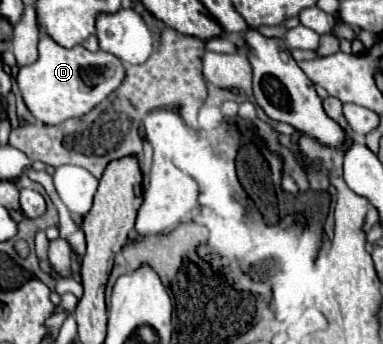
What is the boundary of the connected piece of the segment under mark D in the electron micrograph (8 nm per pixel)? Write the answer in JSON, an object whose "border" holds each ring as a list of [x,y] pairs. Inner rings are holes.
{"border":[[[48,34],[40,36],[38,52],[40,58],[30,66],[22,66],[16,80],[28,110],[44,124],[60,124],[68,118],[88,114],[94,106],[108,98],[126,76],[122,62],[114,58],[114,54],[104,50],[90,52],[80,44],[74,48],[64,48],[58,46],[58,42],[54,42]]]}

